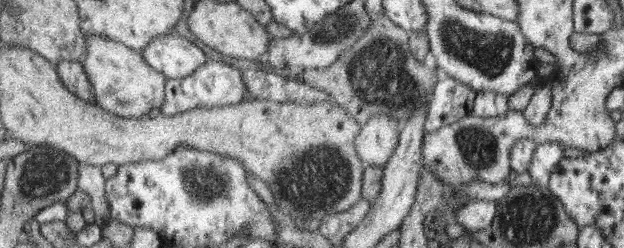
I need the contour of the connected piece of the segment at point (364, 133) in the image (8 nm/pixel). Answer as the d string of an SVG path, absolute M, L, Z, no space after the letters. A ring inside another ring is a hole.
M389 114L370 117L358 133L356 145L358 156L369 166L381 166L390 160L398 147L401 124Z

